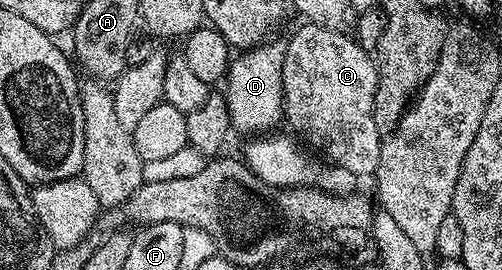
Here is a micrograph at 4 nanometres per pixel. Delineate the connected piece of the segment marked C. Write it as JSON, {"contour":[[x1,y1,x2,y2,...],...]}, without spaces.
{"contour":[[302,24,302,29,285,41,283,59,283,91,285,92,284,120,294,129,298,138,306,137,322,158,339,167,347,167,357,178,376,174,380,163,383,134,375,123,375,91,377,90,377,63,370,50,361,46,348,32,336,33,327,27]]}

